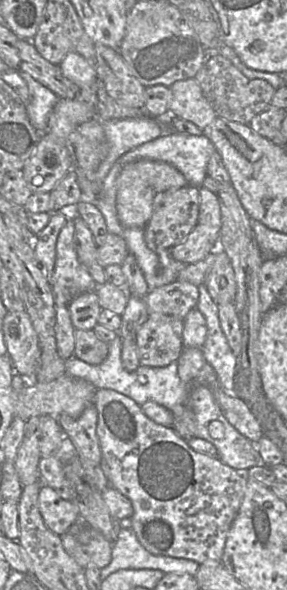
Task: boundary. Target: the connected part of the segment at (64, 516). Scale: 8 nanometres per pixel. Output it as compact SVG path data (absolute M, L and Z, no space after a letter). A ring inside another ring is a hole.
M41 485L38 491L38 508L46 526L61 536L79 519L78 508L62 499L52 488Z

